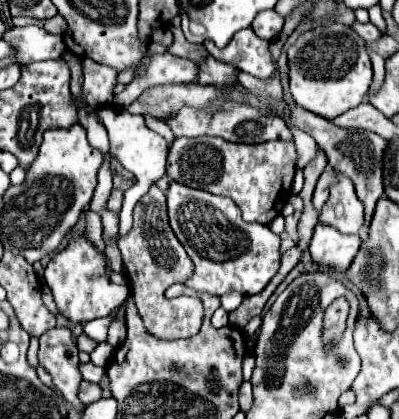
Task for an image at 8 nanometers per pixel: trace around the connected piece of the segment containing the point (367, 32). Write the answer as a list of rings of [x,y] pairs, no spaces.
[[[355,22],[355,24],[353,24],[353,30],[357,30],[359,36],[361,36],[365,42],[375,42],[375,40],[381,38],[379,28],[373,26],[371,22],[369,22],[369,24],[359,24],[359,22]]]

